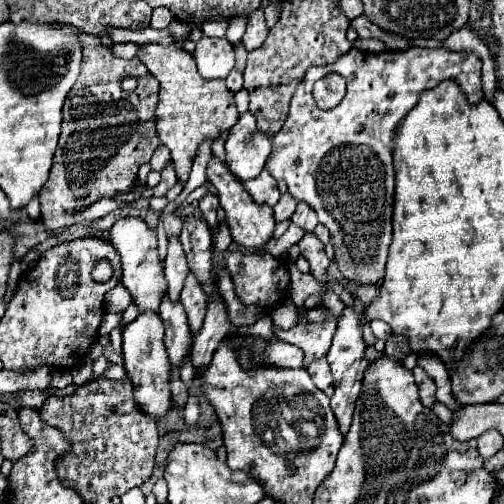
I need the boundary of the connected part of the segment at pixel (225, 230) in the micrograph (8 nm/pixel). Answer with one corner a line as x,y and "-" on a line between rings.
224,221
224,223
220,223
220,227
218,227
218,231
216,231
216,235
214,235
216,239
214,239
214,243
218,245
216,249
216,253
222,253
222,249
228,249
230,247
230,243
232,243
232,235
230,235
230,227
228,227
228,223

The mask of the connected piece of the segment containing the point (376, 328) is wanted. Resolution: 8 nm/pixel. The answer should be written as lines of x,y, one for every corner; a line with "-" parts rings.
373,320
370,322
370,328
377,339
387,340
393,335
391,327
382,320

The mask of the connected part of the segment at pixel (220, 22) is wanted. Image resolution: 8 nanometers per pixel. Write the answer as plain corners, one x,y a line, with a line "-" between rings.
214,19
214,21
208,21
202,25
204,35
210,35
210,37
224,37
226,29
228,29
228,21
224,21
224,19

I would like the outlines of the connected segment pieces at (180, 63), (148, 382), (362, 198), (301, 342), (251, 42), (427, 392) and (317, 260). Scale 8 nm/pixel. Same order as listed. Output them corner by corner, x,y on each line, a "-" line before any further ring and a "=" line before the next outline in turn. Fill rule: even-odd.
176,43
138,45
138,59
160,81
158,107
156,107
158,139
162,141
162,145
170,149
178,179
186,183
200,141
206,137
212,139
218,137
224,129
230,129
238,121
238,111
234,107
234,93
226,89
226,83
222,79
210,79
210,81
202,79
198,75
192,53
184,51
=
144,311
140,313
134,321
126,323
122,327
122,353
124,353
124,369
128,373
128,379
134,385
134,399
140,405
144,413
150,415
164,415
170,405
170,361
164,349
164,325
154,311
=
410,47
410,49
404,49
404,51
382,51
382,53
366,53
366,51
358,51
358,49
350,49
346,55
338,57
334,63
328,63
324,67
310,67
310,71
306,71
304,79
298,83
296,91
294,91
294,97
290,101
290,113
286,117
286,123
282,125
282,129
272,137
272,153
270,153
270,159
266,161
266,169
270,171
270,175
276,179
276,181
284,181
288,185
288,191
294,195
296,201
304,201
308,203
316,215
318,215
318,221
324,223
328,229
330,229
330,241
336,249
336,261
338,261
338,267
340,271
344,273
346,279
362,285
362,283
380,283
382,277
384,277
384,265
386,265
386,257
388,257
388,245
390,245
390,239
392,239
392,203
394,203
394,167
392,167
392,135
394,135
394,129
398,127
398,123
402,121
402,117
416,105
418,101
418,95
424,91
424,89
432,89
436,87
440,81
444,79
454,79
462,91
466,93
468,101
470,103
478,103
484,93
482,93
482,83
480,83
480,77
482,77
482,61
478,55
474,53
456,53
456,51
448,51
448,49
426,49
426,47
-
328,73
338,73
346,79
348,83
348,91
344,95
344,99
330,111
322,111
318,109
318,105
314,103
312,99
312,85
328,75
=
334,315
328,317
326,323
310,323
308,327
300,327
296,325
290,331
276,331
278,339
292,343
296,347
300,347
304,351
304,367
308,367
308,363
312,363
314,359
320,359
328,353
332,337
336,331
336,319
=
258,9
258,11
248,15
242,45
246,47
246,51
254,51
256,47
260,47
264,43
266,35
268,35
268,25
266,25
266,19
264,19
264,11
=
416,365
416,367
412,369
412,373
414,373
416,383
418,383
418,387
420,387
420,399
422,399
422,403
424,403
426,407
432,407
432,403
436,401
436,397
434,397
434,393
436,393
436,383
426,375
426,371
424,371
420,365
=
306,233
302,239
300,239
300,253
308,259
310,263
310,273
320,281
324,283
324,271
330,263
330,259
326,257
324,253
324,245
322,241
314,235
314,233

